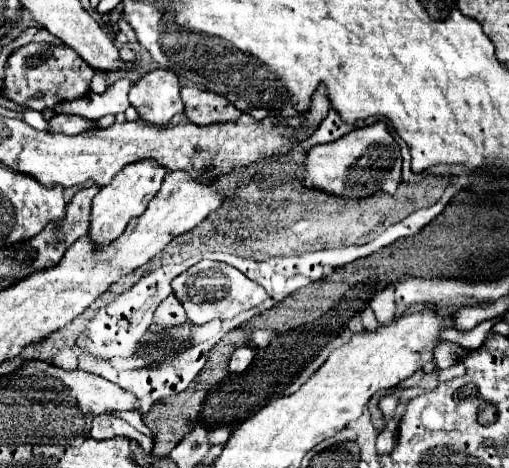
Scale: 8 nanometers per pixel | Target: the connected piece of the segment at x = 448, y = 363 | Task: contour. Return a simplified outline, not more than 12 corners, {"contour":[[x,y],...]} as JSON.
{"contour":[[441,342],[435,349],[436,366],[455,365],[468,350]]}

